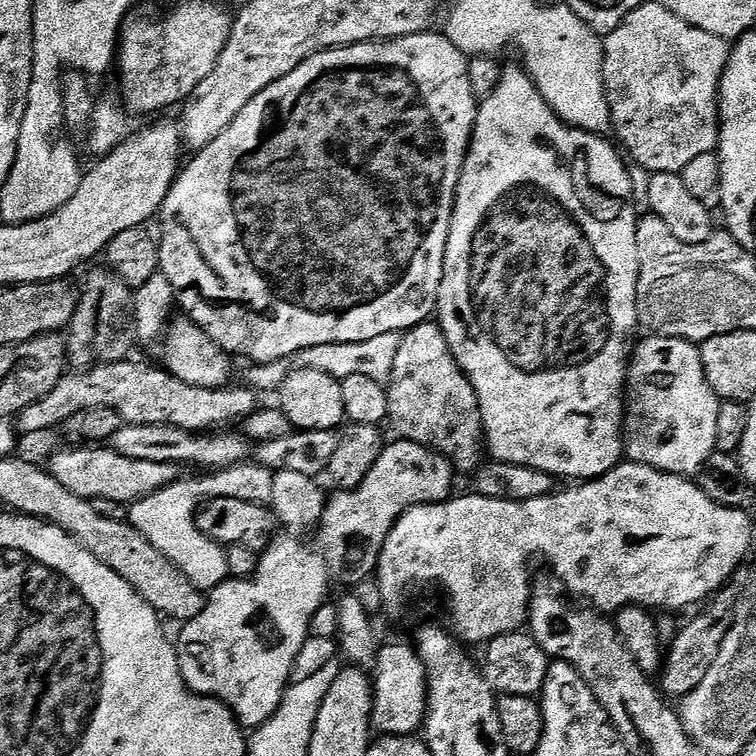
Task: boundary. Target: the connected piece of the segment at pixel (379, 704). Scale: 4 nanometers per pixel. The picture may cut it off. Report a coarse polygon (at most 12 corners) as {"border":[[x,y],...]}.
{"border":[[408,644],[379,649],[372,727],[419,733],[428,675]]}

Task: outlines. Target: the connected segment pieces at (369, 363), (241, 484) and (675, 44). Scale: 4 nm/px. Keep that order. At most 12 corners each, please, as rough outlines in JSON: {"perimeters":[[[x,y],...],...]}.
{"perimeters":[[[401,333],[310,346],[257,364],[251,387],[275,393],[296,368],[387,381]],[[192,474],[127,519],[199,592],[229,579],[228,553],[196,525],[214,496],[253,499],[240,474]],[[646,2],[607,33],[612,128],[679,174],[720,142],[729,41]]]}

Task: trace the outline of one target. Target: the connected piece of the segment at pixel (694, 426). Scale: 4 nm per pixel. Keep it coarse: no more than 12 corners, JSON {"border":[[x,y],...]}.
{"border":[[693,341],[628,361],[627,459],[695,477],[722,401]]}

